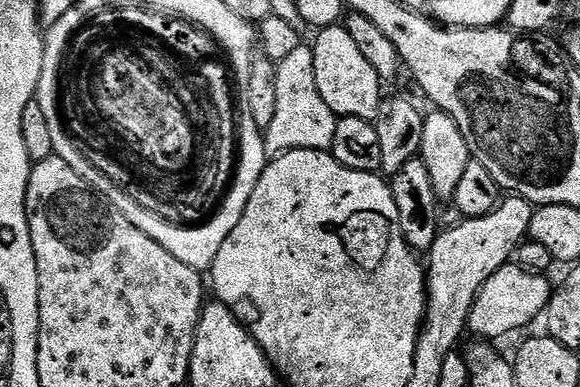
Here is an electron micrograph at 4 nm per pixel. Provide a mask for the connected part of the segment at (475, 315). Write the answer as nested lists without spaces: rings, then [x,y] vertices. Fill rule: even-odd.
[[[513,261],[507,263],[496,273],[492,273],[484,289],[480,289],[472,305],[469,330],[475,331],[483,340],[495,341],[494,339],[500,338],[501,335],[510,335],[513,331],[528,326],[537,315],[539,318],[545,312],[550,303],[552,283],[550,287],[548,280],[546,275],[534,275]]]

